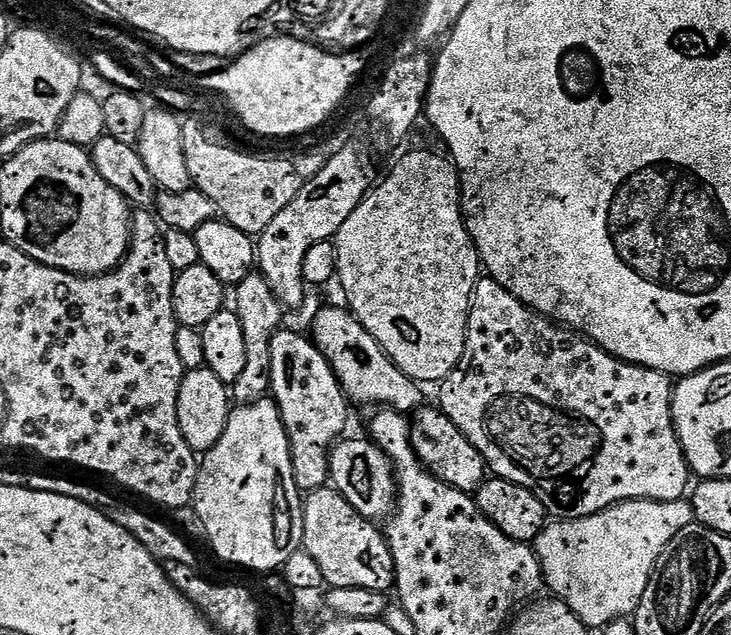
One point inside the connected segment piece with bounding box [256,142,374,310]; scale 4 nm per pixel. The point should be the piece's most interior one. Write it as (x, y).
(324, 202)

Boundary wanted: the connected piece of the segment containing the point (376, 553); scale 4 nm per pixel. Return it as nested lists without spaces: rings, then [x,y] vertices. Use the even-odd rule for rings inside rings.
[[[325,486],[307,493],[304,506],[303,551],[318,562],[324,584],[332,588],[361,588],[385,592],[393,587],[396,571],[392,565],[392,551],[388,548],[385,533],[380,532],[373,521],[368,520],[335,487]]]

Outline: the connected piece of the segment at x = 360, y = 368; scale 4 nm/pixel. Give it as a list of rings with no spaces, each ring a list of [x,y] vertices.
[[[347,307],[322,309],[312,320],[310,336],[322,355],[328,359],[341,390],[353,405],[376,404],[405,414],[421,407],[421,385],[410,379],[380,349],[378,342],[356,321]]]

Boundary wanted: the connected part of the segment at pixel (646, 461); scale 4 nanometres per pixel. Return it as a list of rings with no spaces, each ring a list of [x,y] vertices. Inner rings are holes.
[[[494,279],[477,280],[472,291],[472,308],[468,311],[464,353],[456,369],[442,381],[439,388],[438,407],[440,411],[450,418],[450,422],[454,422],[454,426],[458,426],[458,430],[468,439],[470,446],[474,446],[474,450],[478,450],[478,454],[482,454],[491,475],[502,480],[509,480],[511,484],[529,488],[543,502],[545,513],[556,520],[577,520],[583,516],[605,512],[610,506],[627,500],[674,502],[685,499],[686,493],[689,491],[688,460],[684,456],[680,439],[676,437],[676,424],[672,420],[673,381],[663,372],[653,368],[628,364],[604,351],[597,344],[593,344],[583,335],[553,322],[549,317],[532,311]]]

